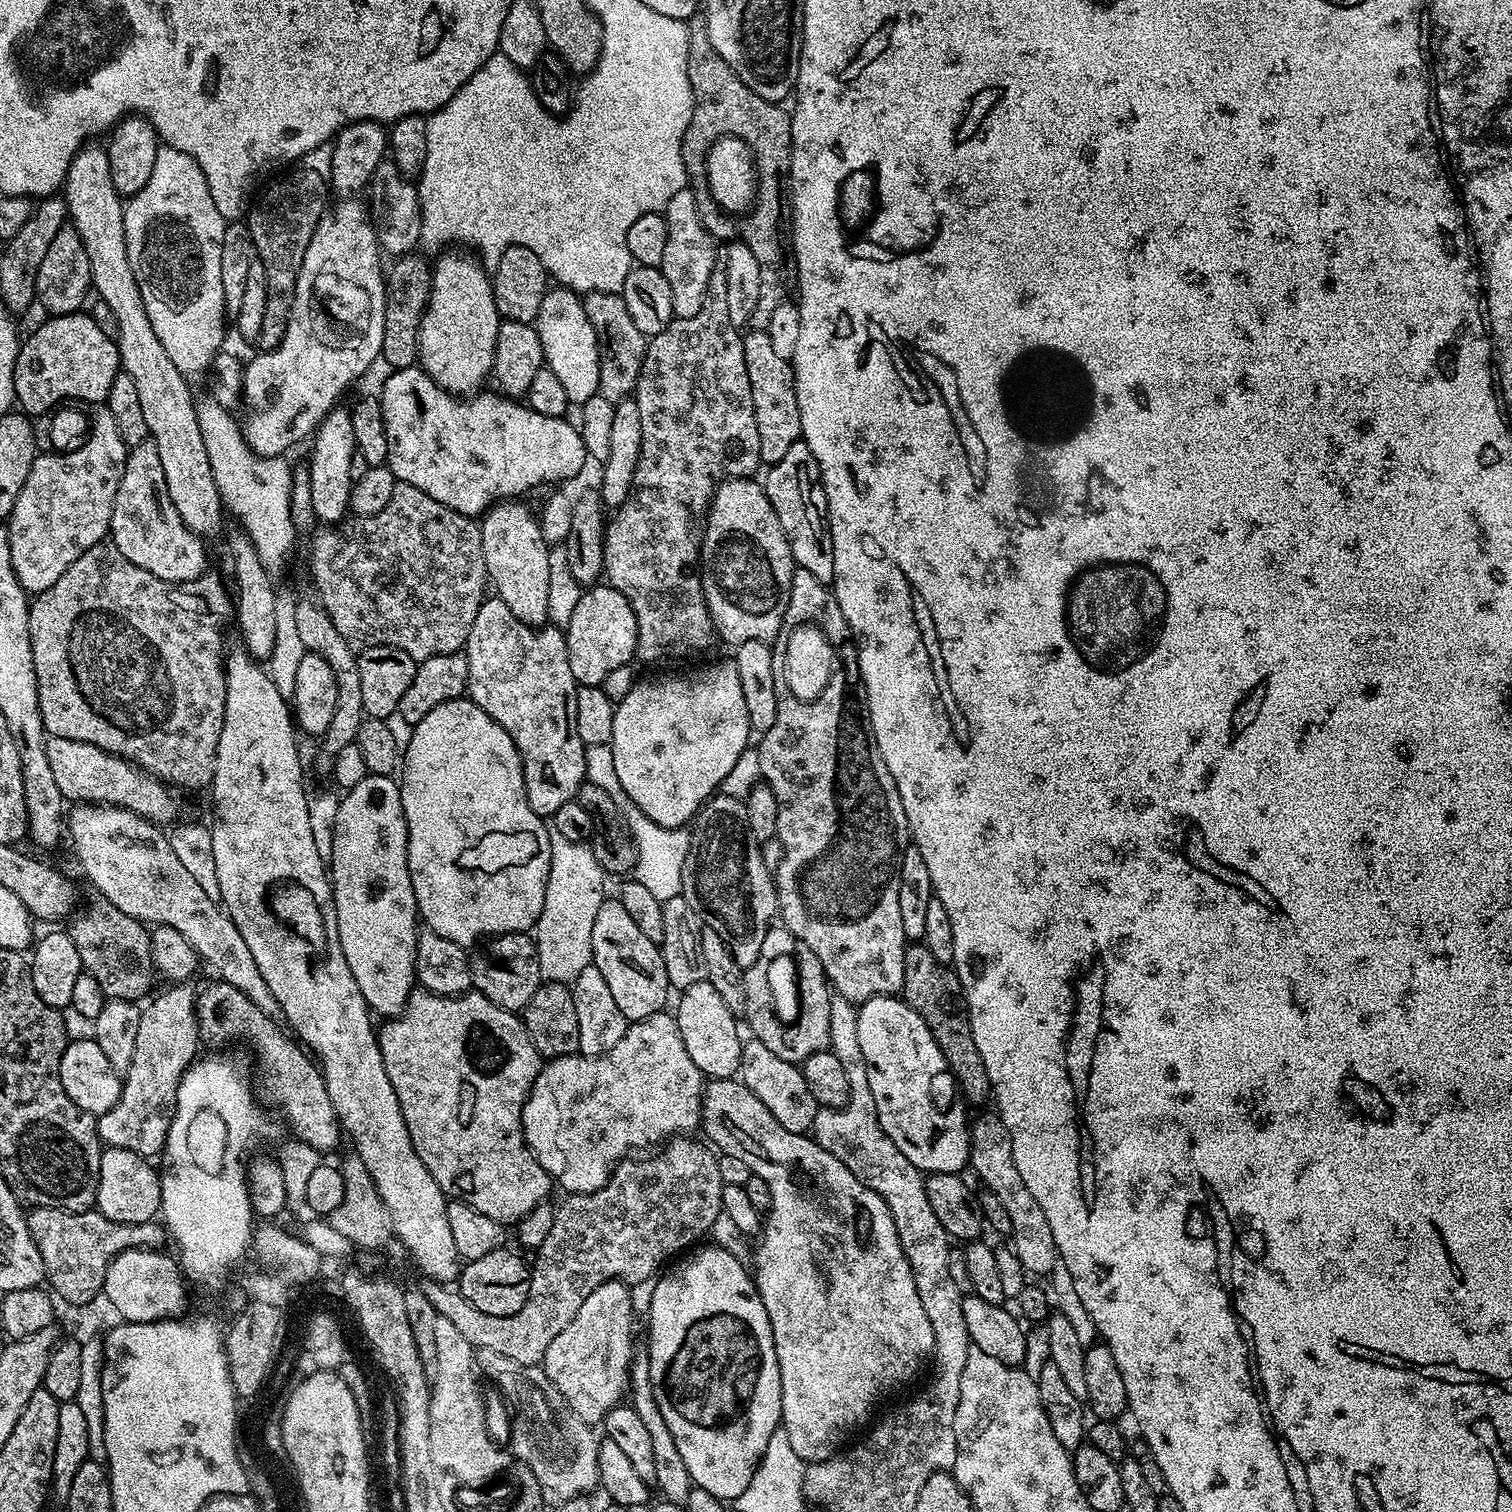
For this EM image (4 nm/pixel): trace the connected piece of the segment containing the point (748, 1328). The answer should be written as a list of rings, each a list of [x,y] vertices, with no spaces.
[[[717,1246],[709,1247],[697,1247],[695,1250],[689,1251],[687,1253],[688,1260],[677,1259],[651,1285],[651,1287],[653,1286],[652,1301],[648,1304],[646,1347],[650,1358],[650,1382],[654,1386],[654,1398],[658,1398],[658,1410],[662,1410],[662,1418],[666,1418],[666,1426],[670,1426],[670,1434],[674,1434],[674,1442],[682,1454],[682,1462],[686,1462],[686,1470],[690,1470],[693,1485],[702,1490],[710,1490],[710,1494],[714,1494],[719,1500],[734,1502],[738,1498],[738,1494],[742,1494],[742,1490],[746,1490],[746,1486],[750,1486],[750,1478],[754,1478],[754,1470],[760,1465],[760,1459],[766,1450],[766,1442],[770,1442],[770,1434],[774,1434],[774,1430],[781,1427],[780,1371],[778,1370],[778,1358],[774,1354],[774,1334],[770,1330],[770,1318],[766,1314],[766,1306],[762,1306],[762,1298],[756,1289],[753,1273],[749,1269],[747,1272],[744,1269],[745,1261],[739,1260],[734,1254]]]

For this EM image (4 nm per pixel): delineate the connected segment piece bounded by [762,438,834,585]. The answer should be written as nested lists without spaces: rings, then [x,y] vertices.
[[[802,438],[794,442],[794,446],[786,450],[785,456],[767,471],[762,479],[762,487],[790,542],[795,567],[810,570],[820,584],[831,585],[834,578],[834,546],[828,533],[828,503],[820,487],[818,462],[810,446]]]

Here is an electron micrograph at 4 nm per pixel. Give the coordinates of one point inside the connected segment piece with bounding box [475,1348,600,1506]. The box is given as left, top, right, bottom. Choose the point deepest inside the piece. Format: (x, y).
(562, 1450)

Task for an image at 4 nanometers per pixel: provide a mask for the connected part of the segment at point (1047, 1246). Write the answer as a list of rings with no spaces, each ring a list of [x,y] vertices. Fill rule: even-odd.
[[[999,1115],[980,1116],[971,1121],[968,1129],[968,1137],[970,1138],[970,1150],[968,1158],[970,1161],[971,1171],[976,1171],[976,1176],[992,1191],[994,1199],[1000,1203],[1002,1211],[1008,1215],[1008,1224],[1012,1227],[1012,1241],[1010,1247],[1016,1253],[1018,1262],[1022,1262],[1025,1273],[1036,1276],[1047,1277],[1052,1273],[1054,1266],[1058,1261],[1056,1254],[1056,1243],[1054,1242],[1054,1234],[1050,1230],[1050,1222],[1046,1222],[1046,1214],[1042,1210],[1042,1206],[1038,1206],[1038,1202],[1034,1198],[1034,1194],[1030,1194],[1030,1190],[1026,1187],[1026,1182],[1022,1182],[1022,1174],[1018,1174],[1018,1166],[1014,1166],[1014,1146],[1010,1138],[1010,1130],[1006,1130],[1006,1126],[1000,1121]]]

